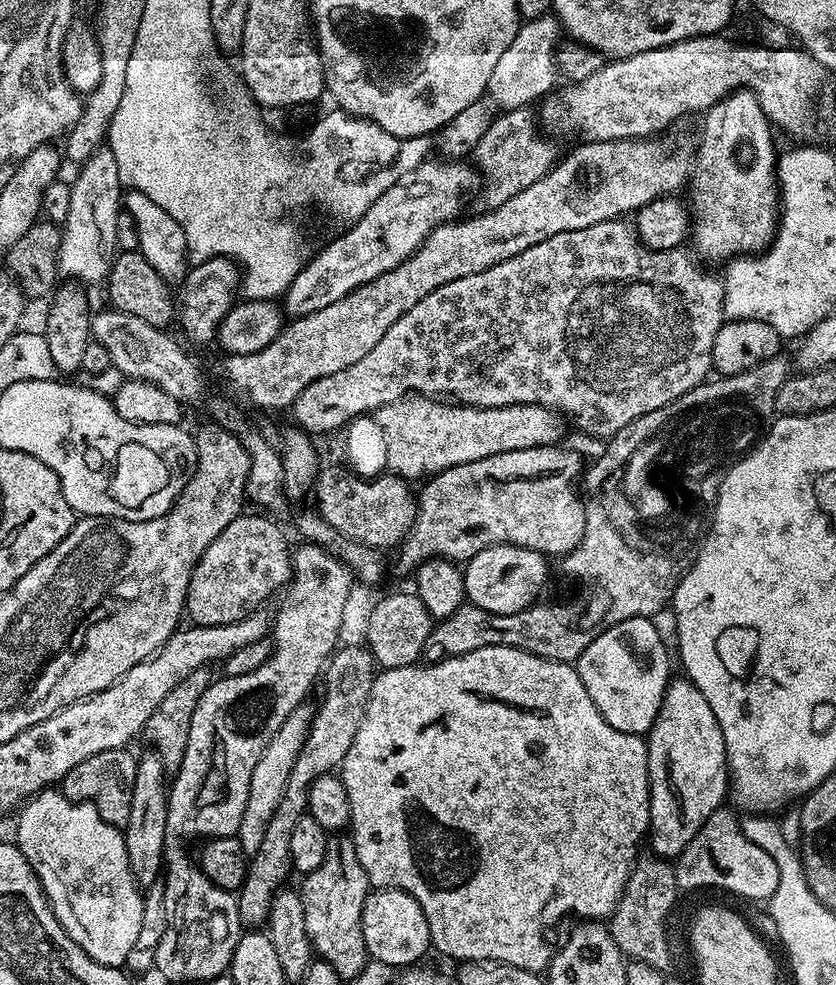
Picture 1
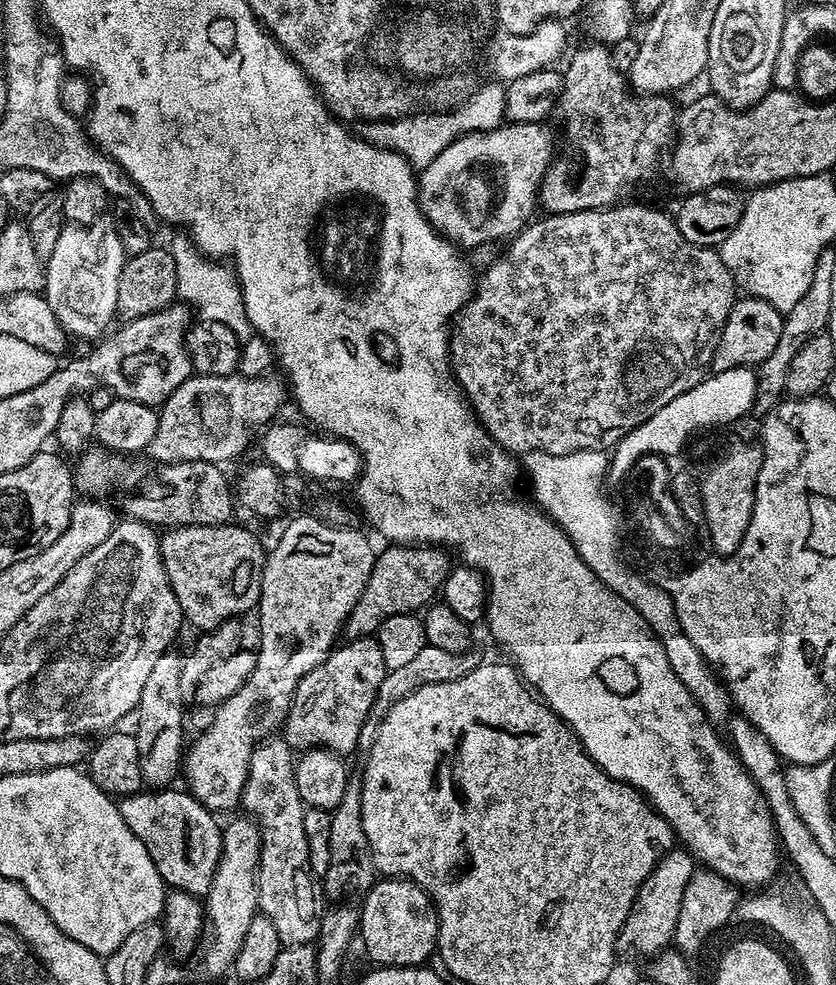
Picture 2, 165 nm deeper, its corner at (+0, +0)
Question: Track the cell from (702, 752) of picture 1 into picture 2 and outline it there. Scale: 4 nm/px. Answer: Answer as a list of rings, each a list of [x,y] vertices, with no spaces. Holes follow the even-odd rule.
[[[683,846],[673,847],[664,853],[646,882],[642,882],[632,904],[632,911],[620,927],[620,934],[616,937],[617,953],[651,958],[673,943],[678,926],[678,910],[682,910],[682,894],[686,894],[686,882],[690,882],[694,875],[692,864],[694,865],[694,857]]]

